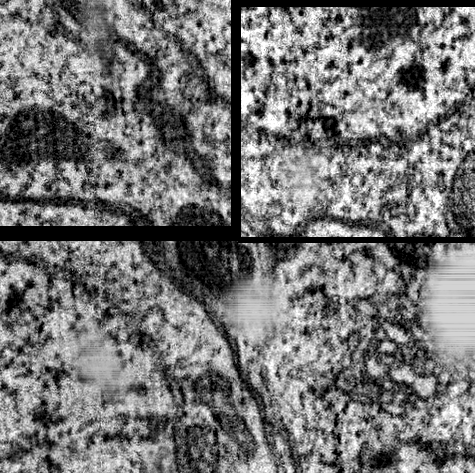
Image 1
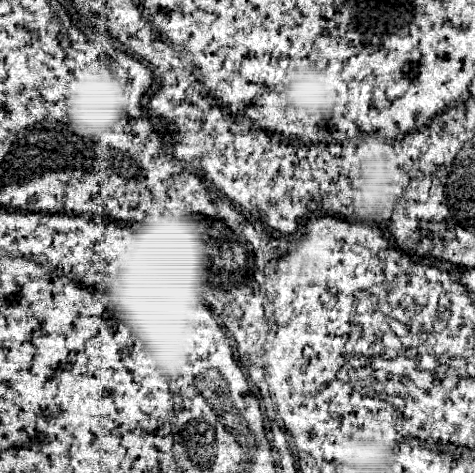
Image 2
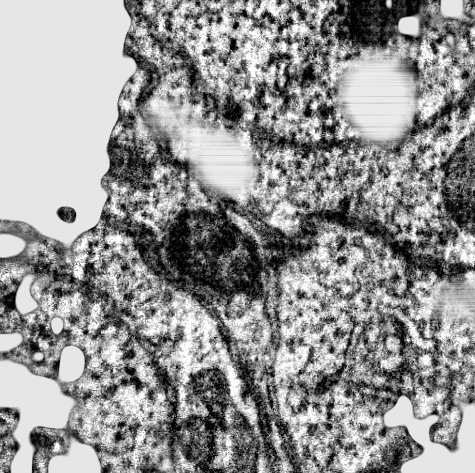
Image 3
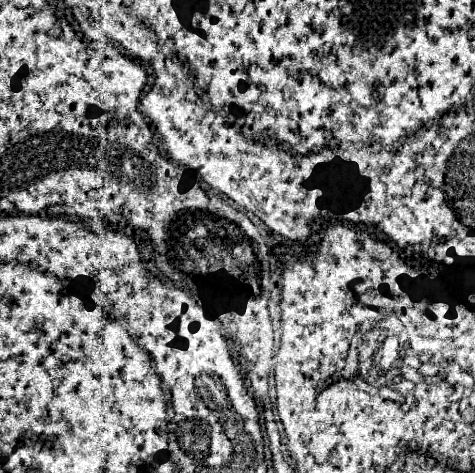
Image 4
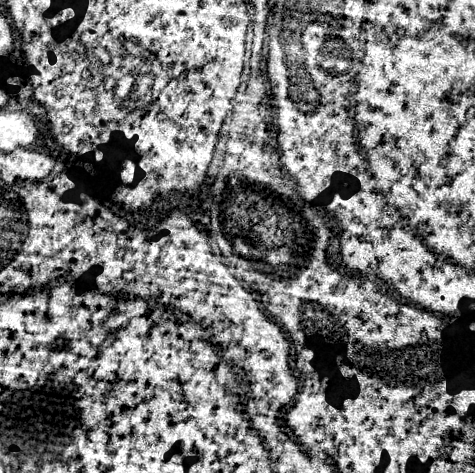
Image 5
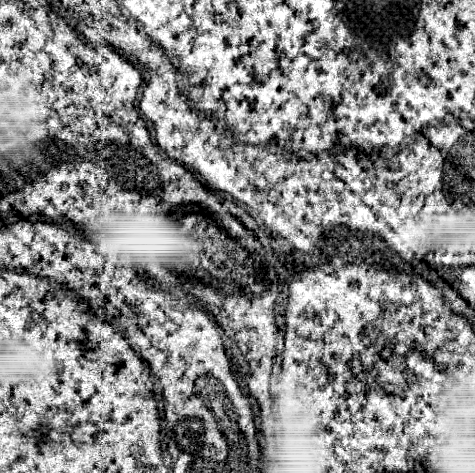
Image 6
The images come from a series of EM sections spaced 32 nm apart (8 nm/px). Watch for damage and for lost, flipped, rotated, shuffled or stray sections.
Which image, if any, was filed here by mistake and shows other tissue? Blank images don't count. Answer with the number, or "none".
none

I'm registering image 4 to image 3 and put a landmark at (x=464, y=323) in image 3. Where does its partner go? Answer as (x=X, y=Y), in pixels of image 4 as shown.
(x=464, y=323)

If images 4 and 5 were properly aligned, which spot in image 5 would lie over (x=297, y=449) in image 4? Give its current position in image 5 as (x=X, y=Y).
(x=236, y=16)

